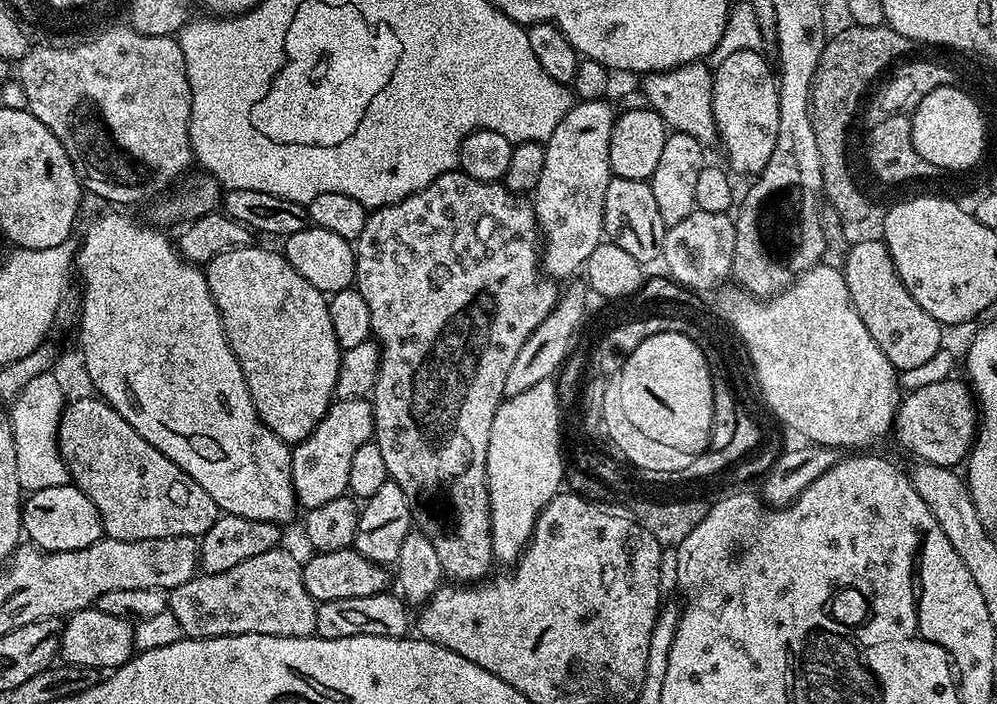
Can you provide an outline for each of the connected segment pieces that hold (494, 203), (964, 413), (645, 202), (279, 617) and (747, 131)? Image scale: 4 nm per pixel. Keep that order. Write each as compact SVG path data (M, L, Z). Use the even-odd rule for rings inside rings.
M459 170L447 172L434 178L434 182L430 182L422 190L398 202L371 209L366 218L366 226L362 226L362 234L354 241L354 287L358 294L362 294L362 298L366 298L366 306L370 306L372 336L380 345L380 369L370 393L374 442L378 450L382 450L382 458L386 462L390 479L402 486L402 494L406 494L410 502L415 527L424 532L426 538L434 544L434 551L438 554L438 562L442 564L444 576L449 581L459 582L464 586L483 581L493 571L491 568L494 568L490 534L492 523L486 482L486 450L490 446L490 426L494 422L494 414L500 401L505 399L506 374L510 371L510 366L514 366L514 358L518 358L522 342L530 338L532 331L544 321L546 314L550 314L558 299L557 281L545 275L541 268L542 237L540 229L536 226L536 209L529 201L527 204L524 200L527 199L523 195L505 188L503 183L478 182L478 178L470 178Z
M963 379L932 380L899 401L894 417L894 437L917 461L955 469L976 442L978 405Z
M613 176L606 186L604 202L604 236L607 243L622 246L622 250L626 250L626 254L631 254L635 260L647 262L660 256L665 231L651 183Z
M283 547L274 550L266 550L266 554L258 554L255 558L246 558L246 562L238 562L238 566L233 566L230 570L222 570L222 574L197 574L191 580L182 582L182 586L171 589L168 593L168 611L174 614L178 620L178 626L182 626L184 636L193 640L202 638L214 638L215 636L237 636L238 634L266 634L267 636L277 636L278 638L302 638L313 635L316 631L316 606L318 601L310 598L306 594L306 586L302 582L302 564L295 560L290 553L284 552Z
M742 49L730 54L714 69L712 113L719 143L724 143L728 151L727 167L733 173L739 168L755 168L759 174L774 150L774 142L778 142L780 90L773 65L768 65L764 59L763 51Z

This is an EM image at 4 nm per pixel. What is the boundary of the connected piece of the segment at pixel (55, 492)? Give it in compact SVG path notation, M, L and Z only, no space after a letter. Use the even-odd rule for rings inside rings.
M71 482L37 492L28 492L22 504L20 522L23 535L27 539L29 536L32 539L29 541L41 552L82 550L104 536L102 518L94 502L90 502L90 498L86 498L86 494L82 494L82 490Z

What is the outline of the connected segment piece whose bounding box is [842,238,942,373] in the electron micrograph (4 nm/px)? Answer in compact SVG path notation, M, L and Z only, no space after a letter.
M883 239L858 242L851 245L847 252L842 271L848 293L858 318L862 318L866 330L870 330L870 338L874 338L884 357L901 373L912 372L930 363L940 352L942 325L926 314L918 302L914 302L910 290L906 290L900 275L896 273Z

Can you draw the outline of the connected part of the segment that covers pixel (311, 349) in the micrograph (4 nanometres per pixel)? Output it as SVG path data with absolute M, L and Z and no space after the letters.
M256 247L231 248L229 252L218 254L206 265L206 275L212 300L220 311L221 322L224 323L224 336L228 339L228 344L234 350L234 354L242 366L242 374L246 378L252 401L262 418L262 422L285 444L295 446L297 442L305 440L311 434L314 426L318 426L318 422L326 415L328 408L334 402L342 349L334 334L334 324L330 322L329 297L314 286L310 286L310 282L306 282L306 278L302 278L302 274L298 274L298 270L294 270L294 266L290 266L290 262L279 251L271 252L268 248Z

